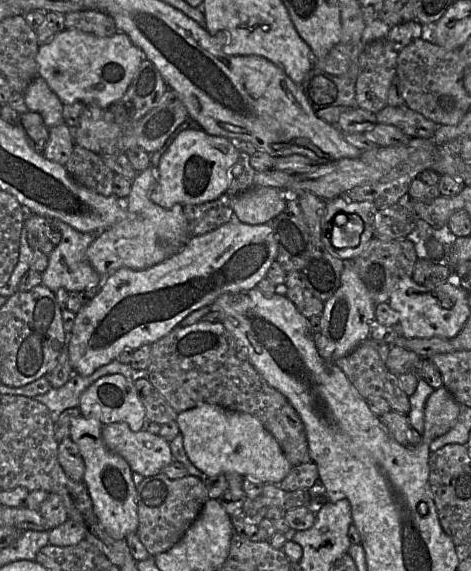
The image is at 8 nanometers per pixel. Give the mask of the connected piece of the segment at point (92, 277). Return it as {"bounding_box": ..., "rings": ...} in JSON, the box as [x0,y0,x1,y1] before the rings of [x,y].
{"bounding_box":[41,219,109,293],"rings":[[[49,219],[49,222],[59,228],[61,232],[61,240],[59,244],[56,245],[52,252],[48,255],[48,266],[46,270],[41,274],[42,284],[45,287],[47,287],[52,292],[55,292],[59,288],[64,288],[68,292],[83,293],[87,288],[96,285],[103,277],[109,277],[100,275],[91,266],[87,259],[87,250],[92,242],[96,239],[98,233],[83,233],[77,231],[76,229],[59,219]]]}

